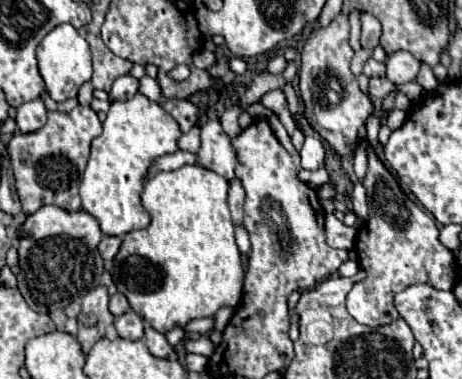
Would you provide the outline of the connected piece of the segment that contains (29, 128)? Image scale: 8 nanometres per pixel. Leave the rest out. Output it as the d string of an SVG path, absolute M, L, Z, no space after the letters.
M41 99L23 103L21 107L17 107L17 127L21 133L33 133L39 131L45 123L47 123L47 109L43 105Z

